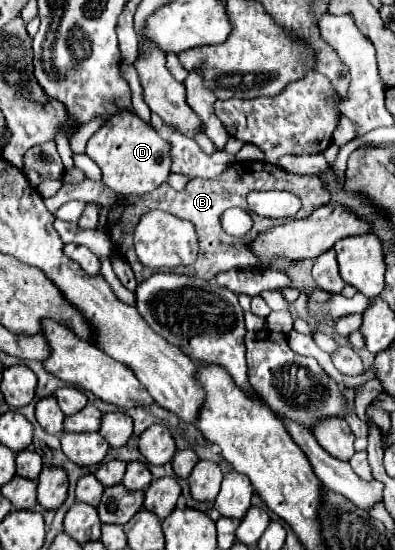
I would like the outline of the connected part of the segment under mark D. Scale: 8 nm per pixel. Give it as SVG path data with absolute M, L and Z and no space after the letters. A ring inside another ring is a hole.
M134 113L112 117L88 141L86 155L102 169L102 181L116 195L144 195L162 185L170 175L168 143Z

